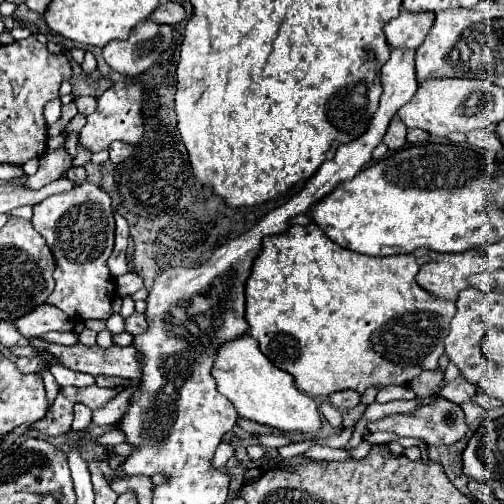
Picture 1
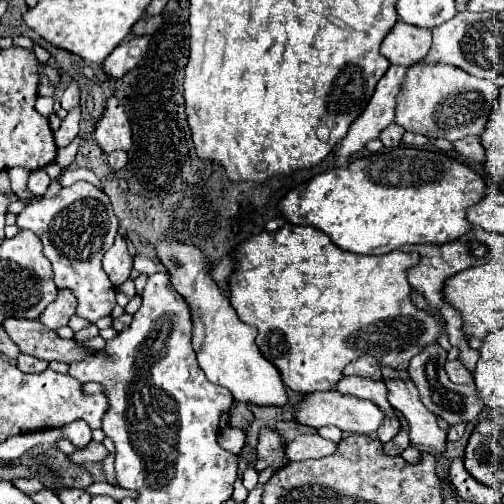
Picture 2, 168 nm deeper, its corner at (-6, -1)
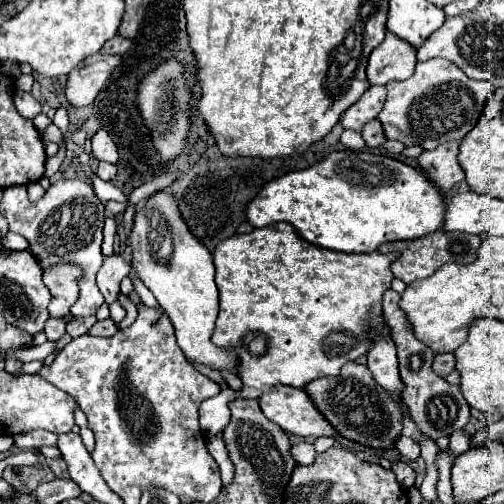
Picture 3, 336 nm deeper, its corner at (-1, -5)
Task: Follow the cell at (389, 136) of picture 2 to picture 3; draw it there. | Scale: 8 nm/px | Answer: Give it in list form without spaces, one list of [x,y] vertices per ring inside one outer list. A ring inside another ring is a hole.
[[[378,120],[370,122],[368,126],[364,126],[364,130],[362,130],[362,138],[366,140],[366,146],[370,146],[370,148],[374,148],[374,146],[382,146],[382,144],[386,142],[386,134],[384,134],[384,130],[382,130],[382,126],[380,126]]]

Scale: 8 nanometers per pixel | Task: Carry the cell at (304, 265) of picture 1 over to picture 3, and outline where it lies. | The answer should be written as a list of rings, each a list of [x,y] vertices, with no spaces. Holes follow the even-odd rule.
[[[278,222],[266,228],[256,228],[250,234],[226,238],[214,250],[220,314],[212,342],[216,346],[232,346],[240,358],[238,376],[244,386],[252,386],[262,392],[270,392],[284,384],[306,388],[312,380],[338,376],[346,362],[368,354],[374,344],[374,326],[378,322],[390,332],[382,314],[382,298],[394,280],[390,270],[394,258],[398,258],[398,252],[342,254],[318,248],[296,234],[288,222]]]

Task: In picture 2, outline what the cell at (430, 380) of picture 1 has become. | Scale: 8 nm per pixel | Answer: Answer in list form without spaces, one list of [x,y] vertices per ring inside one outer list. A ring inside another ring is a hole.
[[[437,342],[429,344],[417,356],[411,358],[409,368],[407,368],[409,378],[419,388],[421,402],[427,406],[427,410],[433,412],[435,416],[443,418],[449,426],[455,426],[459,422],[473,422],[485,406],[483,406],[483,402],[479,402],[479,398],[475,398],[475,386],[473,384],[453,384],[449,380],[445,368],[443,368],[445,360],[447,360],[447,352]]]

